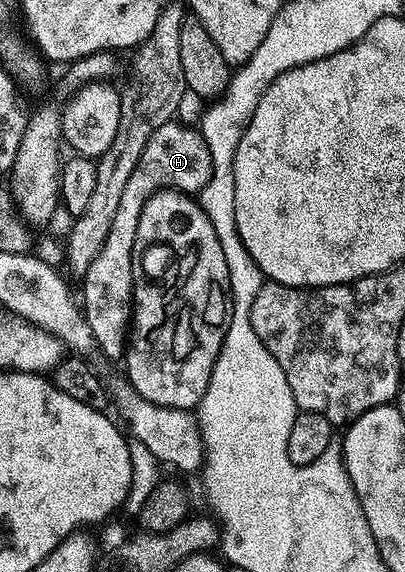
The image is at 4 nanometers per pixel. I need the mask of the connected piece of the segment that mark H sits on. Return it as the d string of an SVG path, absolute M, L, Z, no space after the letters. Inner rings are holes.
M178 123L160 126L160 130L152 134L148 146L144 146L144 154L140 154L140 162L136 162L136 170L132 170L128 186L124 186L124 195L120 197L120 206L116 210L116 218L112 218L108 236L104 238L99 253L92 258L92 264L80 280L80 307L94 335L97 351L103 352L110 360L121 361L128 347L134 303L132 246L144 202L152 193L163 190L198 194L204 186L208 186L208 180L212 178L212 154L208 154L208 146L201 131L197 127L189 128L186 124Z

